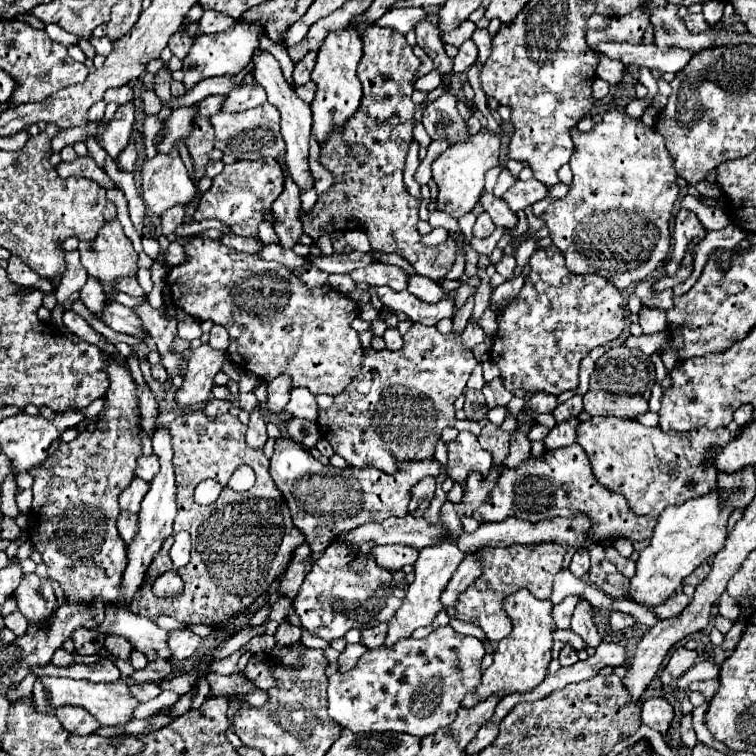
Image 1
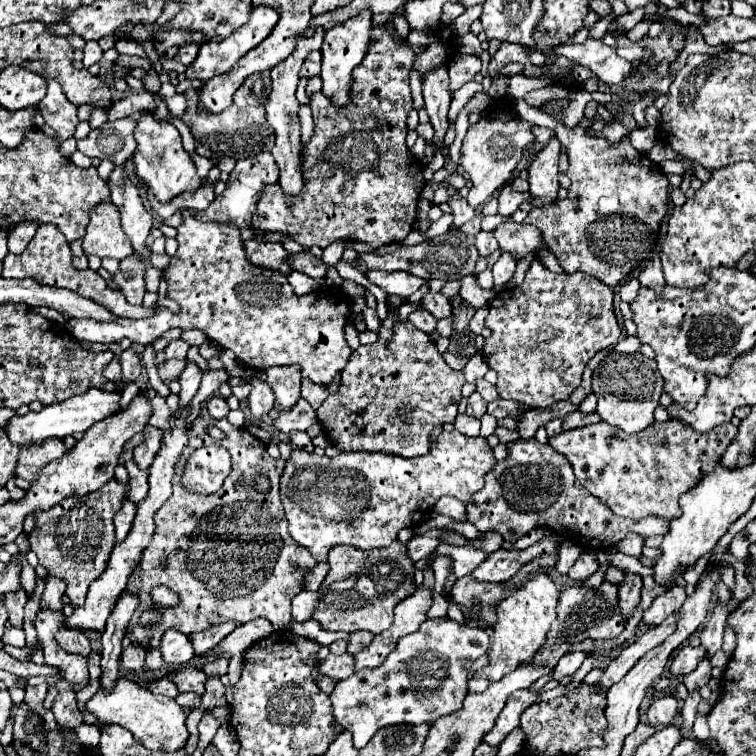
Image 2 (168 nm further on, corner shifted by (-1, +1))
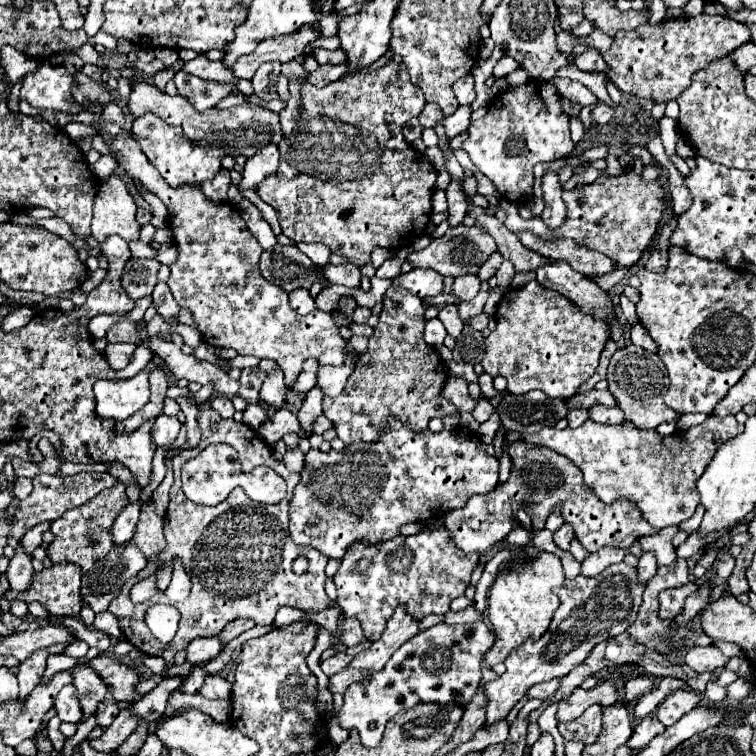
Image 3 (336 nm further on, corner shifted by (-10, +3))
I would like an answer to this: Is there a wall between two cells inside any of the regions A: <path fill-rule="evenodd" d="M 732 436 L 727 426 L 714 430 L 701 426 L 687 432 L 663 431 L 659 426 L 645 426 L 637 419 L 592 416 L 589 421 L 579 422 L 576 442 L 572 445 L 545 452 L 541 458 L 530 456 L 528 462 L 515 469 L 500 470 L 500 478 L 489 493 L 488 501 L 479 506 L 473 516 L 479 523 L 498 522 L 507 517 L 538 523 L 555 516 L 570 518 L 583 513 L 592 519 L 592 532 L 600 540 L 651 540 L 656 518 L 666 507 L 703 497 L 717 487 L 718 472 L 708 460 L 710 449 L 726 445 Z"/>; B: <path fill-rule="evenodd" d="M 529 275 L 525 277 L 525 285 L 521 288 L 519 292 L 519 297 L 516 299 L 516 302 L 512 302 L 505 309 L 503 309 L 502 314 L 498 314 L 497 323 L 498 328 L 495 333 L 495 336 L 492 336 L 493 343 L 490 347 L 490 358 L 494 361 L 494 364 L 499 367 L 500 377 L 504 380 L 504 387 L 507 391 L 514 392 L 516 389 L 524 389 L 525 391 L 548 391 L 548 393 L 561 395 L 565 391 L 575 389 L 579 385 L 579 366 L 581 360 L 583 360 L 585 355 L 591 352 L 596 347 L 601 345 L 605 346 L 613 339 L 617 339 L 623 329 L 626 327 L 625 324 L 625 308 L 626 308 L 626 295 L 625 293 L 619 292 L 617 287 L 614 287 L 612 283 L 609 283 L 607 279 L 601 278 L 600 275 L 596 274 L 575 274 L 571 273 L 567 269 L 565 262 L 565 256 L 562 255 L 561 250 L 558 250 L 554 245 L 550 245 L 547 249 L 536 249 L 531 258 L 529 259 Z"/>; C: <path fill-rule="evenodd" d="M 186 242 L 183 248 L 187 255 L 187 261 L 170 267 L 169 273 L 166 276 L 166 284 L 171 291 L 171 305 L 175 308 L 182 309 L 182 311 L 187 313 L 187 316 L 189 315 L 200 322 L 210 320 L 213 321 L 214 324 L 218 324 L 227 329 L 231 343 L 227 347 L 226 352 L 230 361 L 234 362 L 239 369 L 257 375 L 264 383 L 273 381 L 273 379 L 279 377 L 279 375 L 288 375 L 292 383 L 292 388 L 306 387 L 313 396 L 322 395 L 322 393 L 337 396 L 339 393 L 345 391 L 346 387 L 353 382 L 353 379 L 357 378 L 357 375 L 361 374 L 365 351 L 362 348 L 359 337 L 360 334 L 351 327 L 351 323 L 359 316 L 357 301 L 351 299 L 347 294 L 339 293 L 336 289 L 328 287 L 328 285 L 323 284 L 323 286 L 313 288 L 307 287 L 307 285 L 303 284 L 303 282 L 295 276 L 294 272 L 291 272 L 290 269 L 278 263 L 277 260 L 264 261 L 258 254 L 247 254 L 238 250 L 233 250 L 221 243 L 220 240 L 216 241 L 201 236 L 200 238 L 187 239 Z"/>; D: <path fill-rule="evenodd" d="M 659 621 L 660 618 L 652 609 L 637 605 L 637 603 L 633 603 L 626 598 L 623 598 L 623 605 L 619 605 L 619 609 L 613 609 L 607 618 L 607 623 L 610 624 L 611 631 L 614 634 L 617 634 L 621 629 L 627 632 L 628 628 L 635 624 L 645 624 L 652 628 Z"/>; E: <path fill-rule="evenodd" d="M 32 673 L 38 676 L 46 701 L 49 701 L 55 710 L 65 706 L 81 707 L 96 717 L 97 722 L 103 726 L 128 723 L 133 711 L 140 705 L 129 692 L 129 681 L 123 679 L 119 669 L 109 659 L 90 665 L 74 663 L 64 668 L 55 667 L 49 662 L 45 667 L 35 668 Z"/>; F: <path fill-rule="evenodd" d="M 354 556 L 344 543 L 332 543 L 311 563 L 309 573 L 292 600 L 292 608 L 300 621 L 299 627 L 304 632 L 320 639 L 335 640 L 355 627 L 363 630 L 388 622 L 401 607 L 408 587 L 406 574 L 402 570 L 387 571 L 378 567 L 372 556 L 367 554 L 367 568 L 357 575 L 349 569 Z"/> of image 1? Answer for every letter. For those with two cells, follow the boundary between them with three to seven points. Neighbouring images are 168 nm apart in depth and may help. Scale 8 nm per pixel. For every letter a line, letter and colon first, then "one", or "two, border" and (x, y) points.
A: two, border (575, 442), (588, 458), (593, 475), (604, 486), (619, 492), (637, 514), (656, 517)
B: one
C: one
D: two, border (613, 611), (617, 609), (626, 612), (637, 623)
E: two, border (38, 677), (46, 674), (85, 678), (94, 682), (114, 682), (122, 679)
F: one

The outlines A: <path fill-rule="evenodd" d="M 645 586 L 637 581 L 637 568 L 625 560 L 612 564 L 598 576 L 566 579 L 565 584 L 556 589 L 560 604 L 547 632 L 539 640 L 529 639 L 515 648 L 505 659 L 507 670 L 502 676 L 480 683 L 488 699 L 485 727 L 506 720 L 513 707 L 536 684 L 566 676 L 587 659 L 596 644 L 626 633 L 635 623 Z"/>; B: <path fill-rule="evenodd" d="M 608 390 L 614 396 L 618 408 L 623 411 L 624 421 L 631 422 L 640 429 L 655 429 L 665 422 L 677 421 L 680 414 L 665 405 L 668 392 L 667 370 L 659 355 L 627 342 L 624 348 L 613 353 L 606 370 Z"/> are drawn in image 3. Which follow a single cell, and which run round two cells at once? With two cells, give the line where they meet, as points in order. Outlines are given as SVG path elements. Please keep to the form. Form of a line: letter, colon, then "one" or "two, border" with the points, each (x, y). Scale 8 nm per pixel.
A: one
B: one

